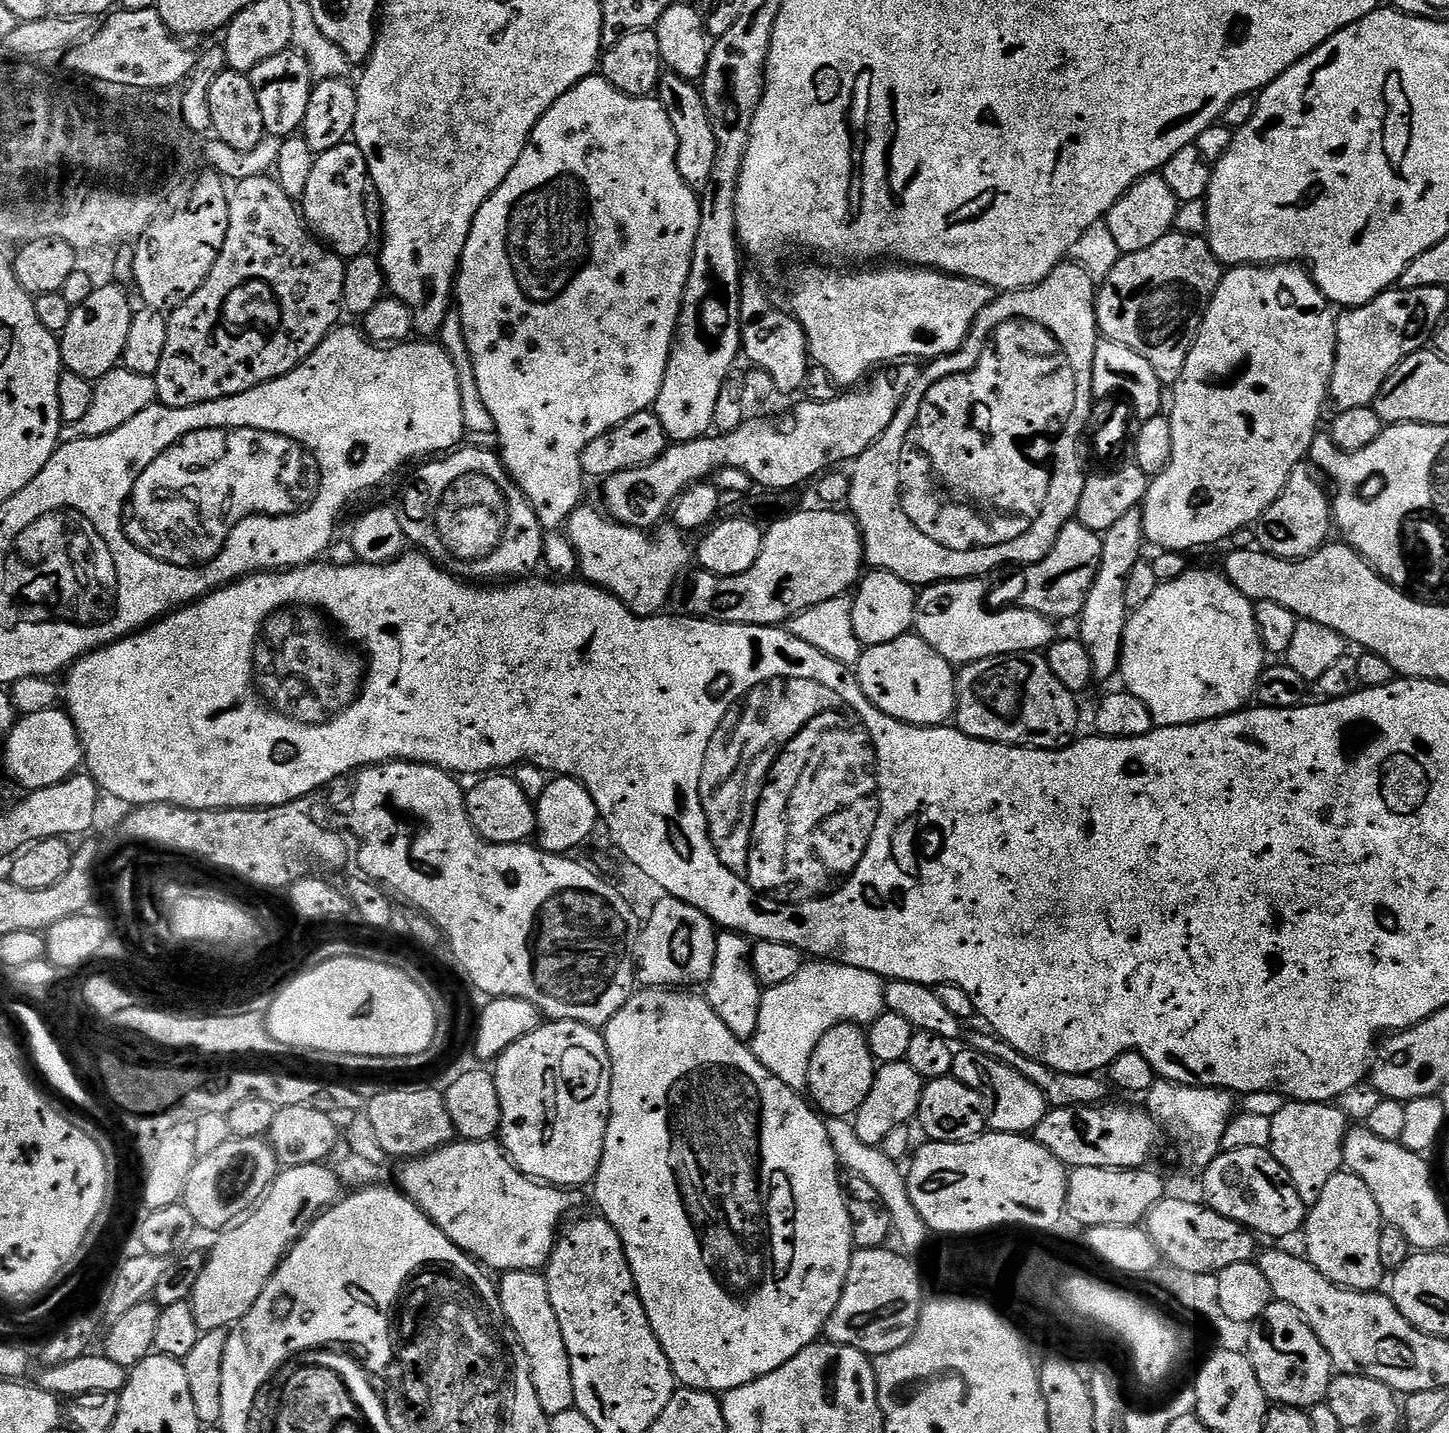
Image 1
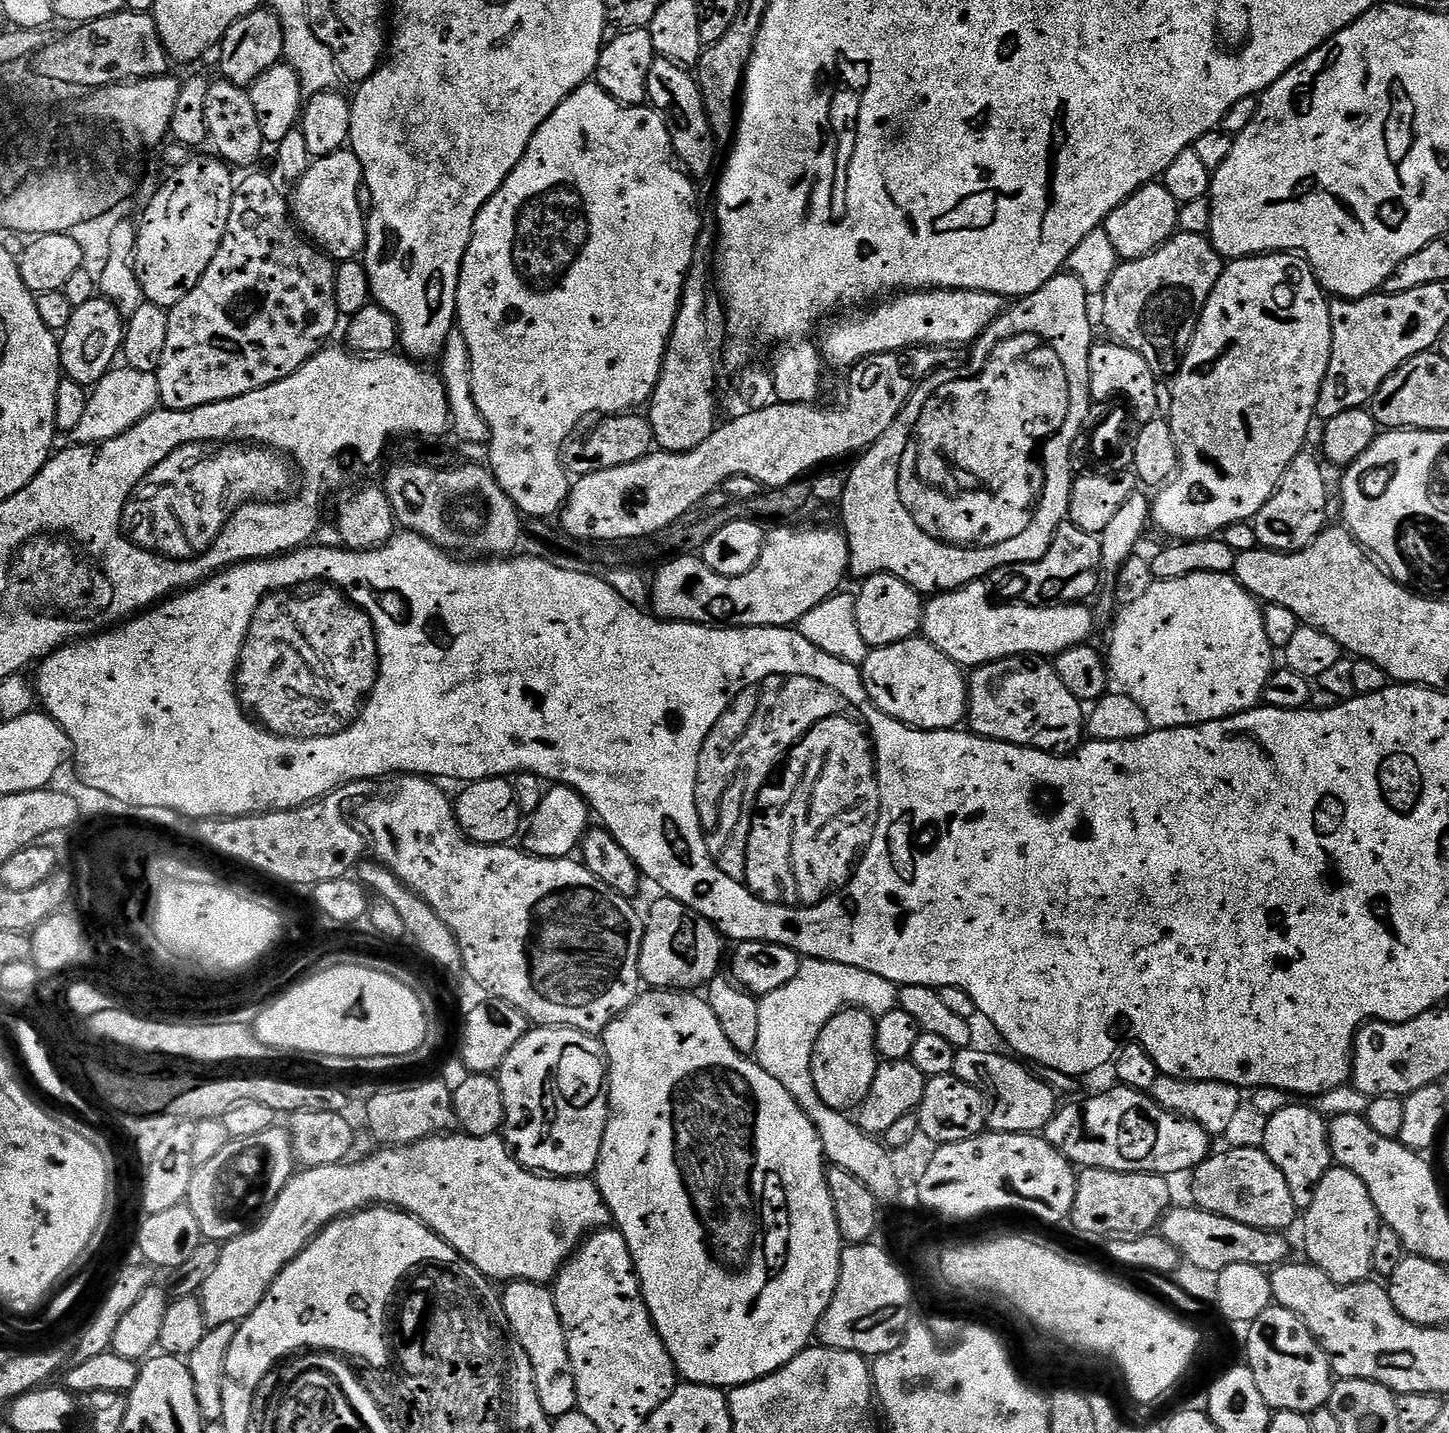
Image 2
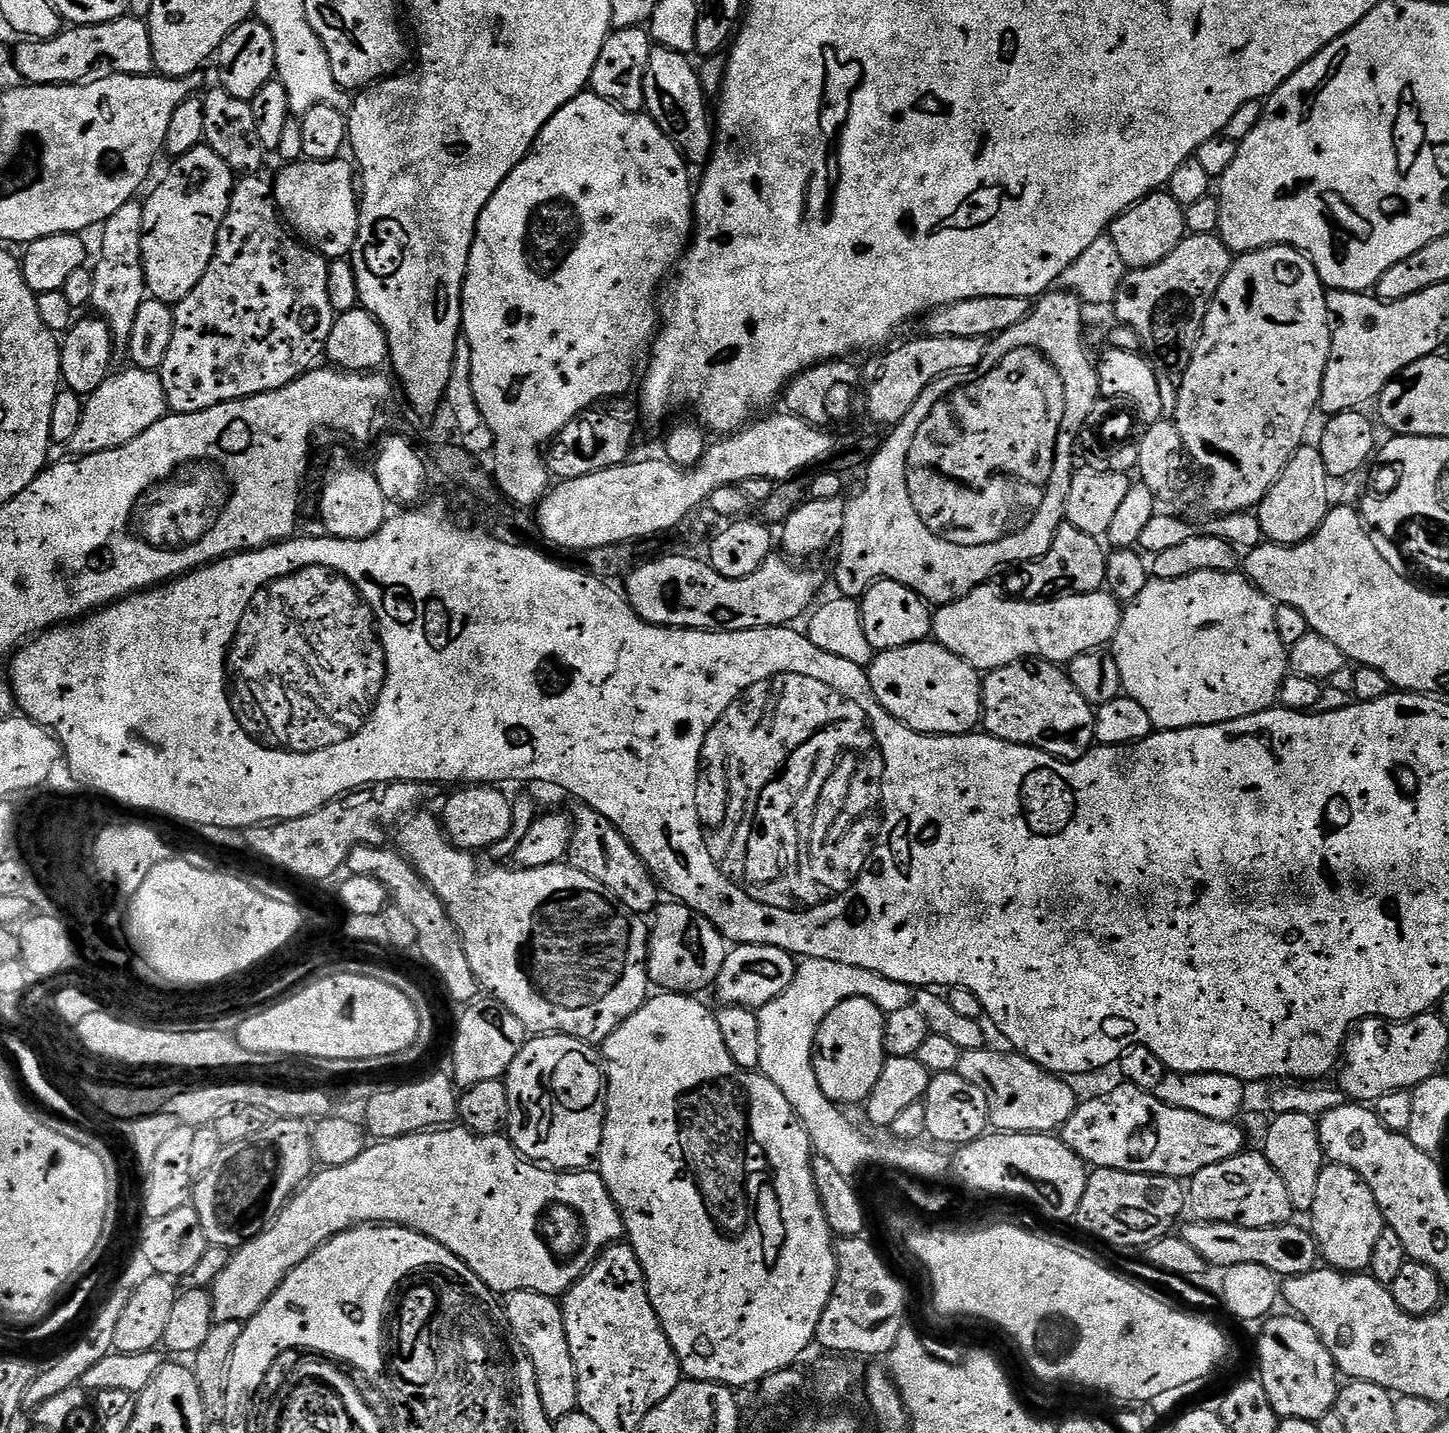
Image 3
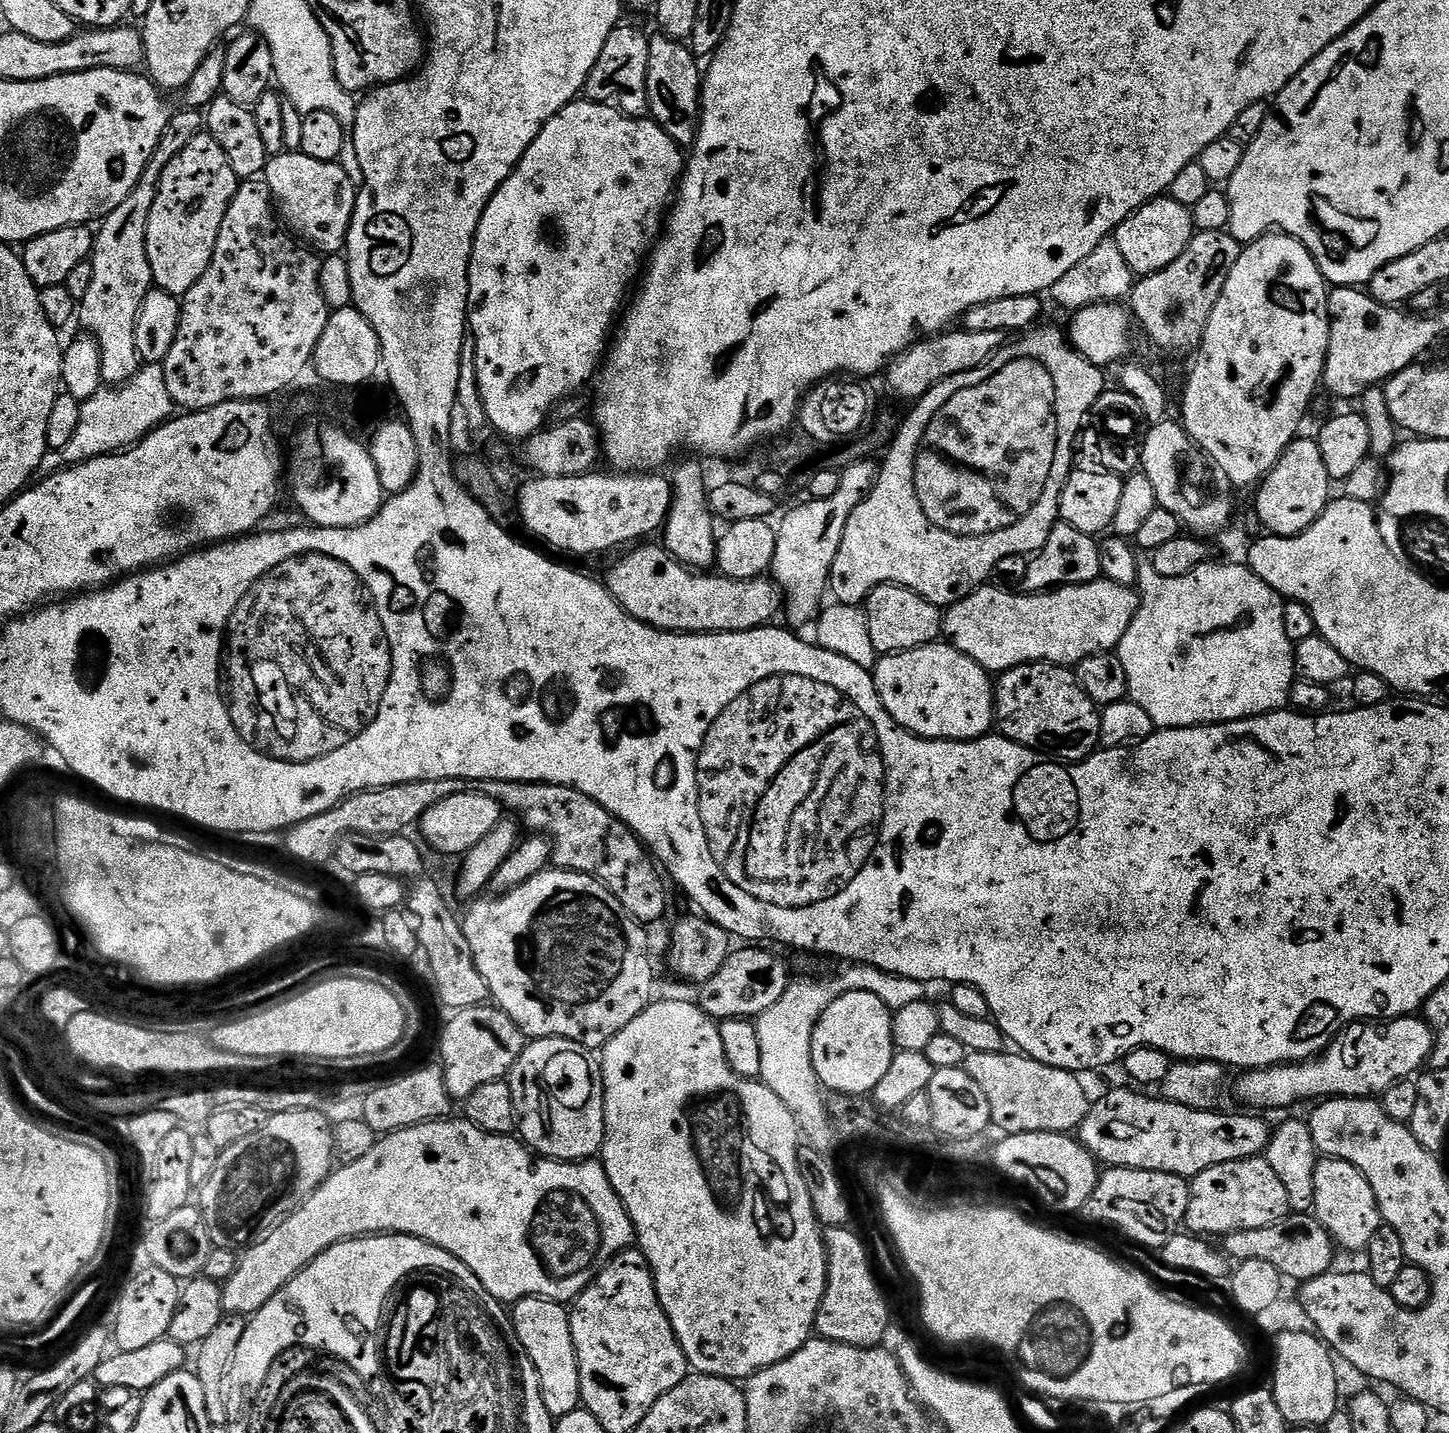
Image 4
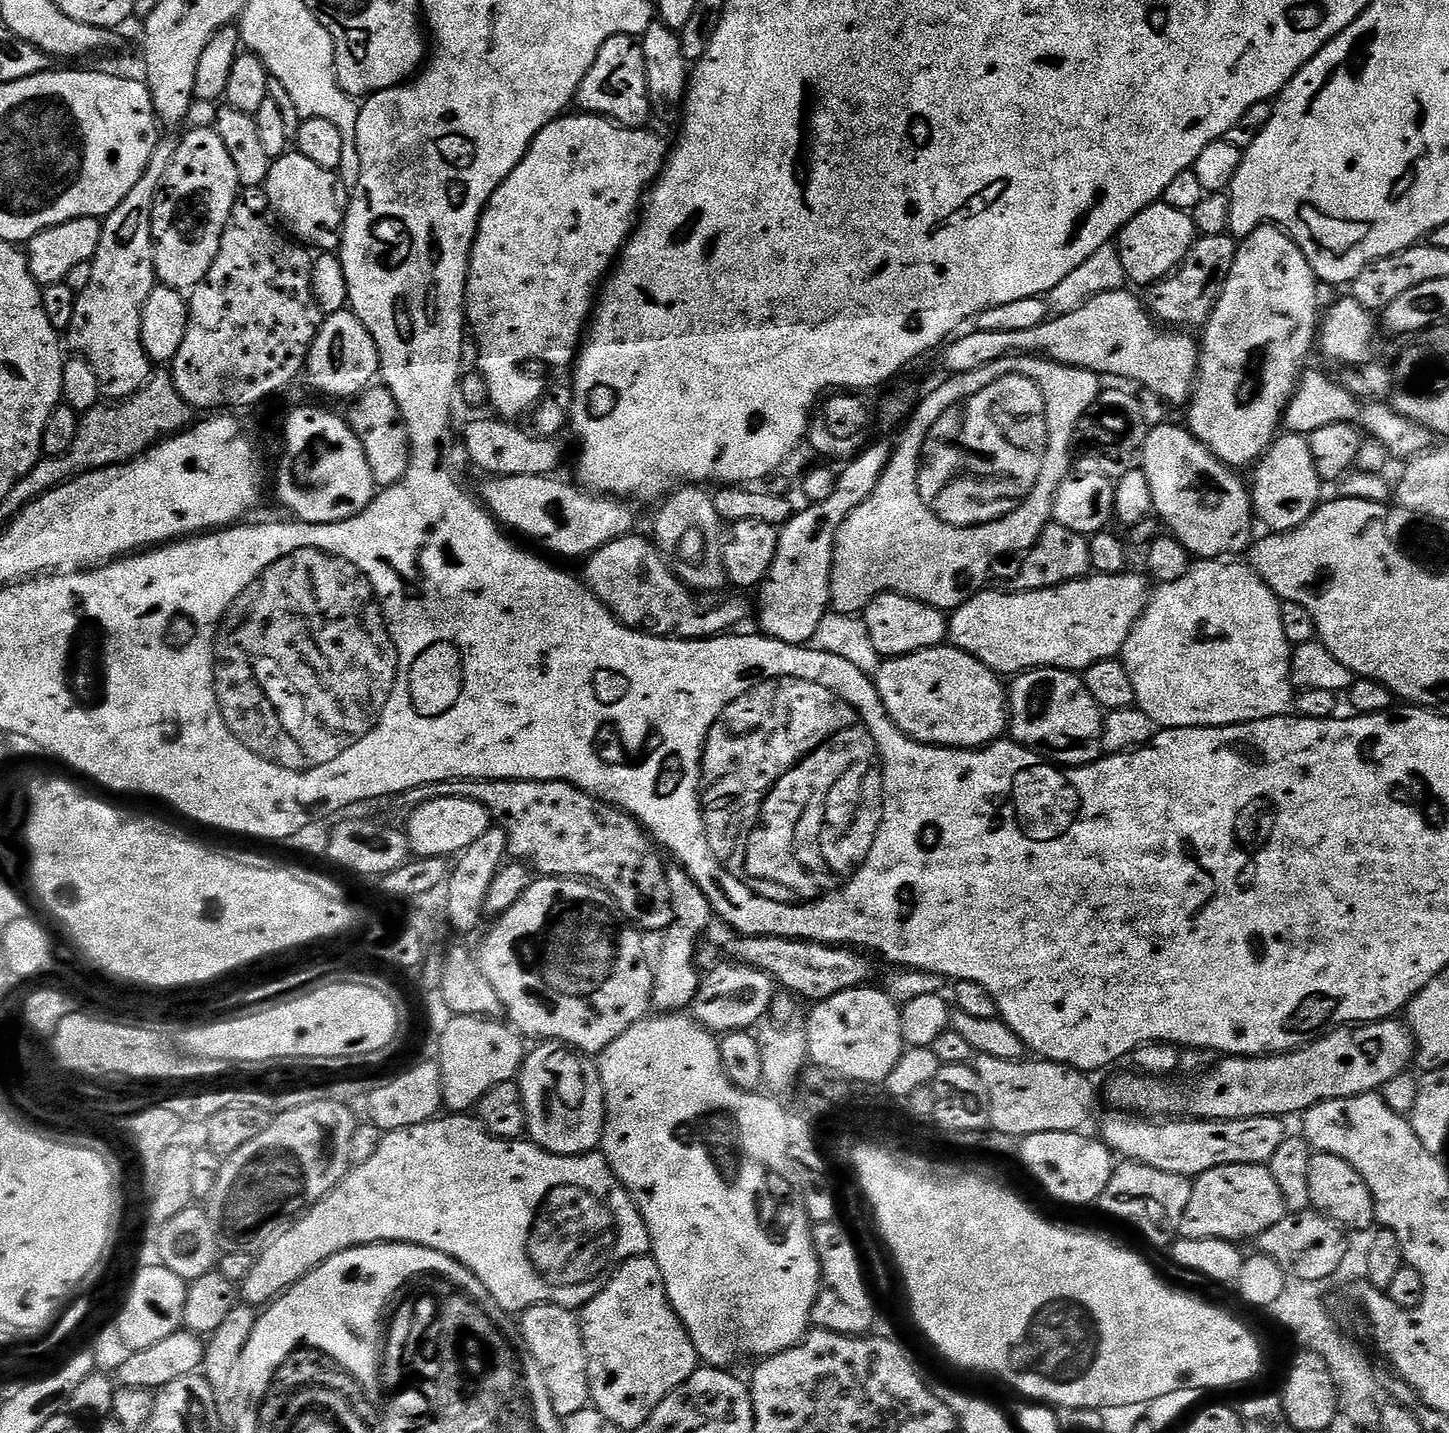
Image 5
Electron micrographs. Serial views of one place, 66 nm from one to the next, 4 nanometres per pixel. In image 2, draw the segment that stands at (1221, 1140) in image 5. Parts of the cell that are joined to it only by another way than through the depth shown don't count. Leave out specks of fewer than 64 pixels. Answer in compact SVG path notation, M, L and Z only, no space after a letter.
M1115 1086L1109 1092L1100 1092L1085 1104L1068 1104L1057 1107L1042 1133L1050 1146L1054 1146L1073 1166L1081 1169L1097 1168L1115 1172L1152 1172L1155 1176L1173 1178L1179 1172L1191 1173L1208 1159L1210 1135L1196 1120L1169 1112L1147 1092Z

